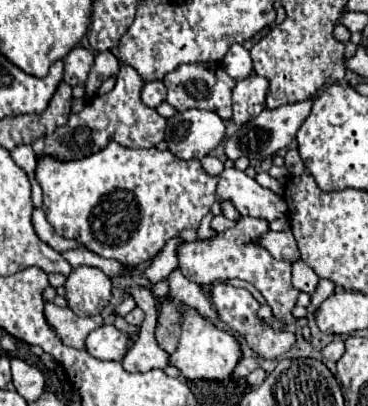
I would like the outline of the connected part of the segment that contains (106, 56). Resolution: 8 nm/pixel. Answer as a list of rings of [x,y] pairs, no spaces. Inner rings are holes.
[[[111,51],[99,53],[99,55],[95,57],[95,63],[93,63],[91,73],[89,73],[89,77],[87,77],[87,83],[85,83],[87,95],[89,95],[89,97],[95,95],[97,89],[99,89],[99,85],[101,85],[105,79],[109,79],[109,77],[113,77],[113,75],[117,75],[117,73],[119,73],[119,59],[117,59]]]

